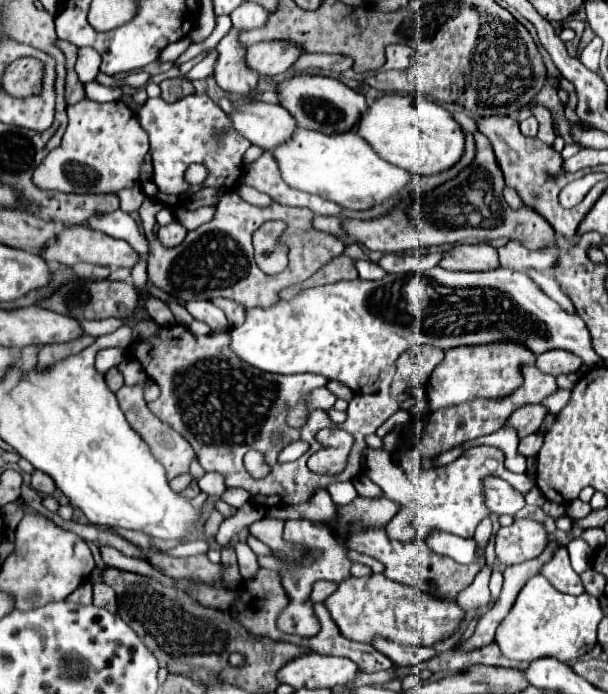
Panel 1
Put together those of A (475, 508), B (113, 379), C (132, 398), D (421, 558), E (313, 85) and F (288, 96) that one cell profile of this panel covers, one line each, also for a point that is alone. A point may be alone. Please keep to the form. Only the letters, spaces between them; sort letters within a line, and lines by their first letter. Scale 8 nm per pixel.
A
B
C
D
E F

